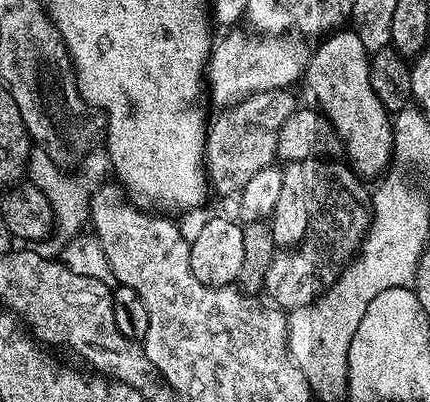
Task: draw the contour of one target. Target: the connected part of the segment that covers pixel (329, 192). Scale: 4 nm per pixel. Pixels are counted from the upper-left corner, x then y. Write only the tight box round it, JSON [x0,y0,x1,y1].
[263,159,371,309]

